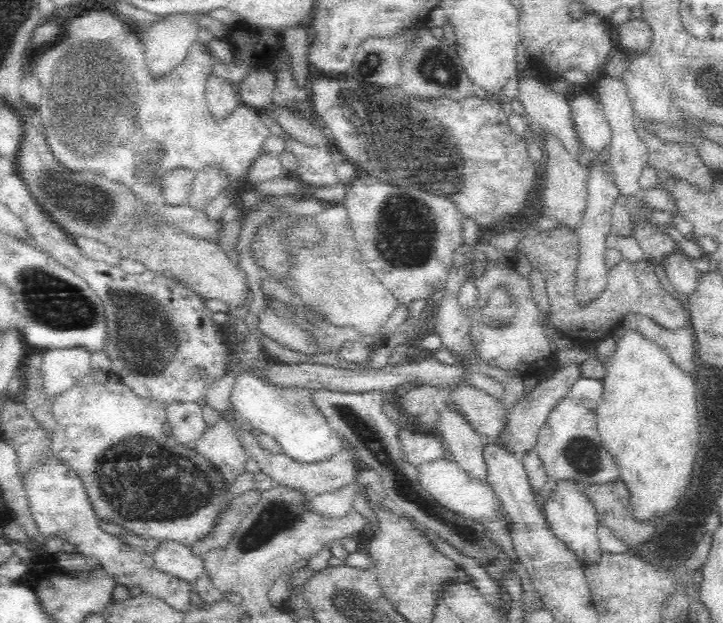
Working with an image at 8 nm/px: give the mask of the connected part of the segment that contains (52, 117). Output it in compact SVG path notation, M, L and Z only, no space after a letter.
M108 10L86 12L84 16L72 20L68 30L62 34L64 36L58 38L56 44L50 44L46 52L34 60L28 74L34 76L42 88L40 120L44 122L42 126L48 136L48 144L52 146L56 158L68 168L100 170L110 180L128 184L144 196L144 200L154 202L164 174L172 168L194 170L216 162L224 164L230 174L240 178L248 172L248 166L264 154L264 142L268 142L272 134L268 124L258 116L258 110L242 104L222 124L216 124L210 118L206 106L206 86L216 58L210 56L202 42L192 44L184 62L180 62L166 80L152 80L144 62L142 34L132 24L120 22Z

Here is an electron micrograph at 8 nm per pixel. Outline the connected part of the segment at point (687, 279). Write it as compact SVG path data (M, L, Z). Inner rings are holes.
M680 248L670 254L664 254L660 258L660 266L670 280L670 286L676 288L680 296L688 296L698 286L698 280L702 276L696 268L696 260L688 258Z

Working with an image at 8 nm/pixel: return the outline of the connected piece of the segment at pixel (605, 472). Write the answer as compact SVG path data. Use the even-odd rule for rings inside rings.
M564 398L548 416L546 426L540 430L536 444L536 458L540 460L548 478L580 486L608 486L620 478L620 468L614 458L604 450L602 434L598 430L598 416L582 406L576 398Z

